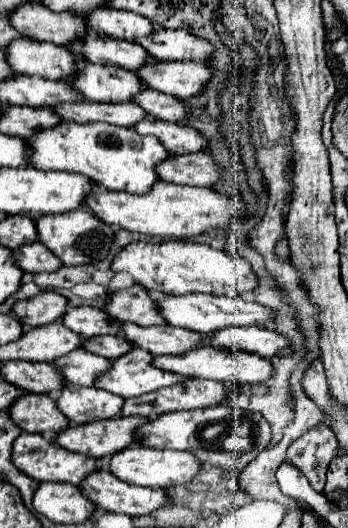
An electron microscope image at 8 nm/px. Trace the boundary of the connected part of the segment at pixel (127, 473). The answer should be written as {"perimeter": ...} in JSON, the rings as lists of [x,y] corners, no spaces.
{"perimeter":[[[133,443],[131,447],[125,447],[123,451],[115,453],[109,463],[109,471],[117,479],[129,485],[145,485],[155,489],[167,489],[177,483],[189,483],[197,475],[199,467],[199,461],[193,459],[189,451],[159,451],[151,447],[141,447],[139,443]]]}

